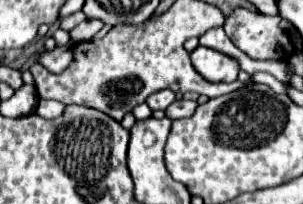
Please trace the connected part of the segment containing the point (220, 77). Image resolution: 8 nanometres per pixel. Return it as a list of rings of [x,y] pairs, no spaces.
[[[198,47],[196,51],[190,53],[190,59],[192,59],[192,65],[194,69],[206,79],[206,81],[212,81],[212,83],[230,83],[236,79],[240,67],[238,63],[224,55],[224,53],[218,53],[214,49],[208,49],[208,47]]]

